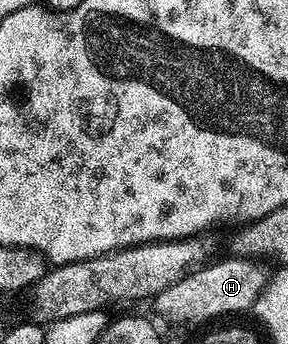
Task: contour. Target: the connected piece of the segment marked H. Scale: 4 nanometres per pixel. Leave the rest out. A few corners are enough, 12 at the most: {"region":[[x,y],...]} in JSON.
{"region":[[244,258],[206,263],[151,307],[173,324],[249,312],[267,272]]}

